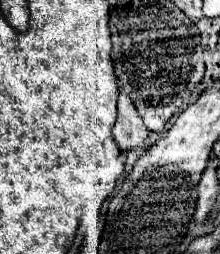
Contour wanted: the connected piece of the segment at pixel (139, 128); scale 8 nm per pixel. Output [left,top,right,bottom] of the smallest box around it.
[113,92,147,150]

